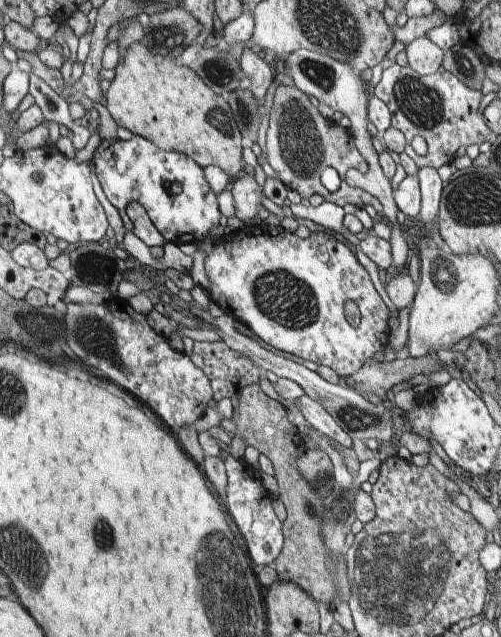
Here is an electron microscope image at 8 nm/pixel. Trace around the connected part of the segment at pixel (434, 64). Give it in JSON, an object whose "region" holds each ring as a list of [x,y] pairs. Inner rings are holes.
{"region":[[[417,37],[407,45],[405,52],[412,71],[419,75],[435,74],[443,64],[444,52],[425,37]]]}

